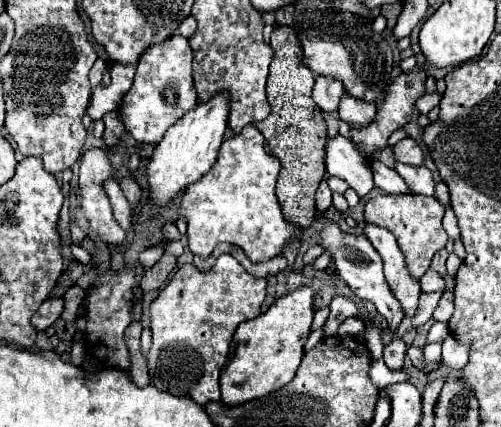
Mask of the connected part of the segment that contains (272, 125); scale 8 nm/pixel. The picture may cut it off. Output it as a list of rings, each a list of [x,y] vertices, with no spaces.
[[[286,25],[274,27],[270,47],[274,49],[274,57],[270,63],[266,93],[268,93],[268,103],[272,111],[264,121],[256,123],[254,127],[264,135],[264,149],[274,157],[278,157],[282,165],[278,175],[276,195],[284,217],[298,227],[310,227],[310,223],[316,217],[314,193],[326,173],[326,165],[324,165],[324,147],[328,141],[326,121],[322,117],[320,107],[312,99],[312,87],[316,77],[302,63],[304,53],[296,31]]]

